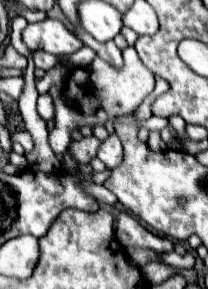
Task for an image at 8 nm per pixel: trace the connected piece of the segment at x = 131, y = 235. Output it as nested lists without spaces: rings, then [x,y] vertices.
[[[120,211],[116,217],[116,239],[122,247],[148,247],[160,253],[168,253],[172,251],[174,243],[168,237],[150,233],[146,227],[140,225],[138,219],[134,219],[130,213]]]

